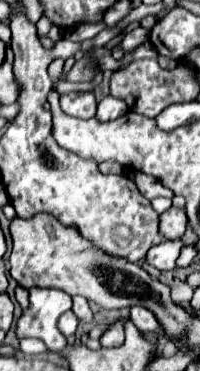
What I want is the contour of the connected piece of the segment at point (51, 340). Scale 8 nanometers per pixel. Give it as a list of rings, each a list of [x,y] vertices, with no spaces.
[[[29,288],[31,306],[23,310],[17,322],[17,336],[41,338],[49,352],[61,352],[65,348],[65,336],[59,332],[57,320],[72,309],[72,298],[55,288]]]

